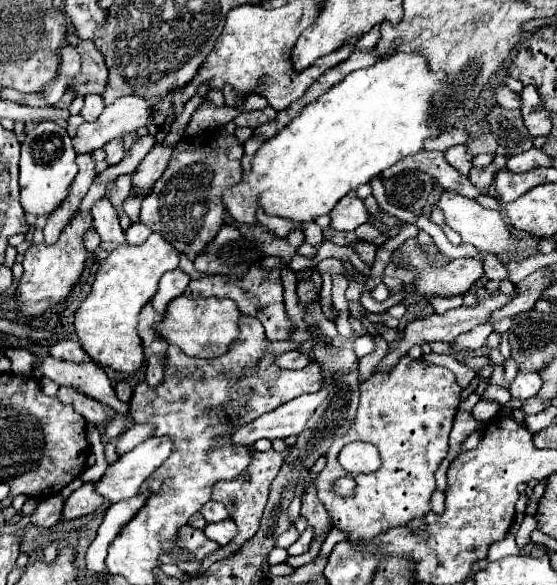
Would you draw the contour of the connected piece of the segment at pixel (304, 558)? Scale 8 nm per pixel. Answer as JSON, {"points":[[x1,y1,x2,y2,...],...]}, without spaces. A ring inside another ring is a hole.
{"points":[[313,539,313,541,311,541,311,547,309,547,307,553,303,553,303,555,299,555,299,557,289,557,287,563,289,563,291,567,301,567,301,565,313,561,313,559,317,557,319,549,321,549,321,543,323,543,323,541,315,541,315,539]]}

